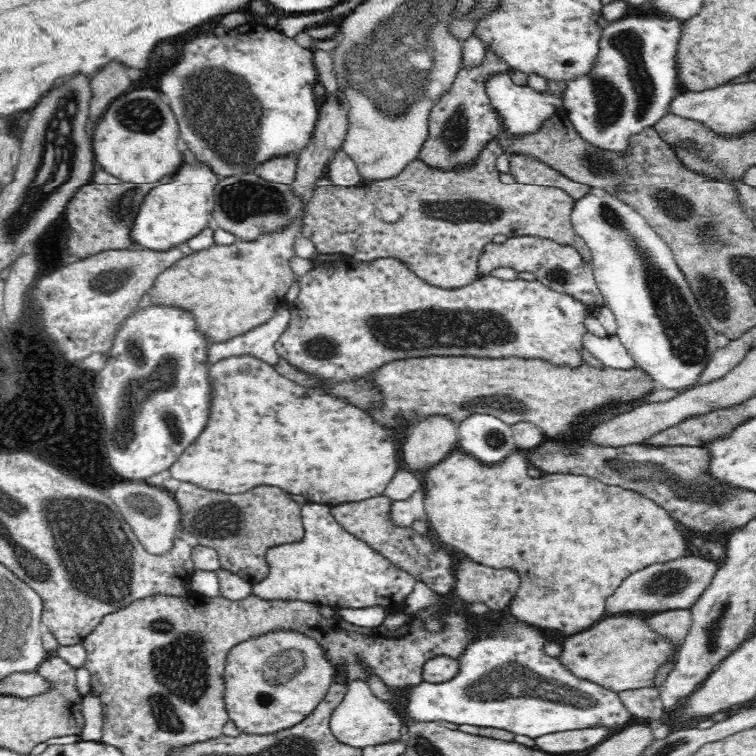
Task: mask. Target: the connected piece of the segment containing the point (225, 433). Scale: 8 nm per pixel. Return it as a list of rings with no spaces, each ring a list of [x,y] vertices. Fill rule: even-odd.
[[[252,355],[223,358],[209,368],[207,376],[209,376],[212,395],[208,422],[198,438],[193,440],[178,457],[178,460],[170,466],[169,471],[172,478],[226,494],[238,494],[254,487],[273,486],[282,488],[283,491],[289,492],[291,495],[301,494],[308,503],[326,504],[332,507],[342,503],[360,502],[384,494],[384,489],[398,468],[397,443],[390,437],[390,431],[377,423],[370,414],[339,400],[337,397],[329,396],[329,394],[319,392],[312,387],[296,384],[288,377],[282,376],[271,364]]]

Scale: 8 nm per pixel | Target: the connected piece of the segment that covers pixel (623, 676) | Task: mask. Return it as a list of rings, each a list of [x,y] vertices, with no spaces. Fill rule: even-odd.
[[[610,615],[588,631],[567,637],[562,653],[556,656],[577,678],[602,685],[612,692],[652,687],[658,670],[670,659],[676,660],[676,645],[650,629],[650,619],[635,615]]]

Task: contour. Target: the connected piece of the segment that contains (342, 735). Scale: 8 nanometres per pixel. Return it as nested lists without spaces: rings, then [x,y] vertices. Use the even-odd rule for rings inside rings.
[[[352,680],[346,685],[346,696],[330,716],[330,731],[343,744],[354,748],[366,748],[376,744],[394,744],[405,738],[405,720],[393,706],[373,695],[369,684],[362,680]]]

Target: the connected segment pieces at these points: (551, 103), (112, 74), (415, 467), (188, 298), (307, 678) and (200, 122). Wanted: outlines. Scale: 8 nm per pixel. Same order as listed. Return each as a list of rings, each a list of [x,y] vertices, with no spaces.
[[[508,72],[494,73],[485,80],[485,89],[491,105],[502,115],[505,130],[510,136],[524,136],[538,132],[549,116],[558,112],[563,106],[563,101],[556,97],[552,91],[537,92],[531,87],[514,86]]]
[[[112,62],[112,64],[106,64],[106,68],[102,68],[90,76],[92,96],[90,98],[89,118],[91,124],[100,119],[112,100],[126,93],[133,82],[130,78],[134,74],[134,70],[128,70],[124,64]]]
[[[430,415],[410,424],[406,428],[407,436],[404,438],[404,442],[399,445],[399,460],[404,463],[406,469],[417,474],[424,473],[426,469],[434,467],[452,451],[459,448],[456,429],[452,419],[446,417],[446,415]]]
[[[302,221],[292,222],[250,242],[237,239],[228,246],[214,243],[206,250],[194,251],[158,275],[149,290],[150,304],[169,304],[187,310],[194,317],[195,330],[211,344],[228,342],[266,324],[286,303],[284,296],[298,279],[289,263],[295,256],[293,244],[300,236],[301,224]]]
[[[292,630],[262,634],[227,652],[223,692],[225,711],[240,733],[272,735],[306,720],[306,716],[310,716],[310,712],[324,700],[326,692],[335,683],[336,674],[337,668],[326,659],[322,646],[313,637]]]
[[[248,22],[247,24],[242,24],[242,26],[230,29],[224,36],[214,35],[211,30],[206,30],[206,34],[202,34],[202,36],[198,36],[198,38],[194,38],[194,40],[190,40],[190,42],[186,42],[182,46],[180,62],[174,68],[170,68],[166,74],[162,74],[162,78],[158,82],[156,90],[160,90],[164,94],[164,98],[168,98],[168,104],[170,104],[170,108],[176,114],[176,120],[178,120],[179,125],[179,138],[186,143],[188,150],[196,157],[196,161],[206,165],[207,169],[217,174],[220,179],[232,175],[252,173],[260,164],[278,156],[297,155],[312,140],[319,115],[318,104],[316,104],[316,98],[314,98],[314,84],[318,82],[319,78],[317,69],[312,61],[316,58],[314,57],[316,51],[298,46],[294,37],[288,38],[285,34],[280,34],[280,32],[272,30],[272,28],[272,24],[256,24],[256,22],[250,24]]]

